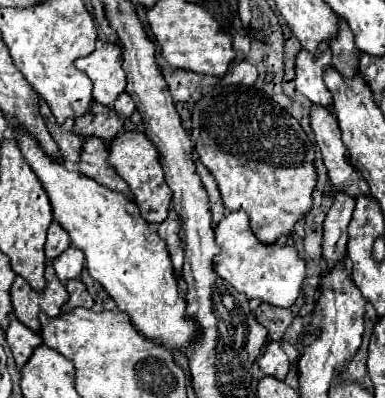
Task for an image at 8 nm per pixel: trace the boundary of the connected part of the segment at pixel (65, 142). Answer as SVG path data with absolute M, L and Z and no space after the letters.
M39 97L39 111L45 119L45 125L51 133L51 137L55 139L55 143L59 145L61 155L65 157L67 163L75 163L79 159L79 149L81 149L81 137L73 133L73 119L67 119L63 125L59 125L53 117L53 113L49 111L49 105Z

